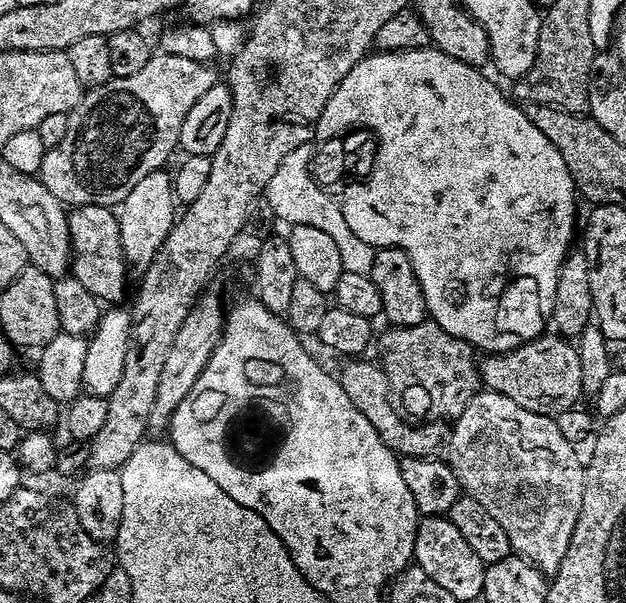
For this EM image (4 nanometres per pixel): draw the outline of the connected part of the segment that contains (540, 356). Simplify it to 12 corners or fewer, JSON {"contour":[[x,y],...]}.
{"contour":[[541,334],[488,354],[483,383],[552,416],[583,393],[577,345]]}

